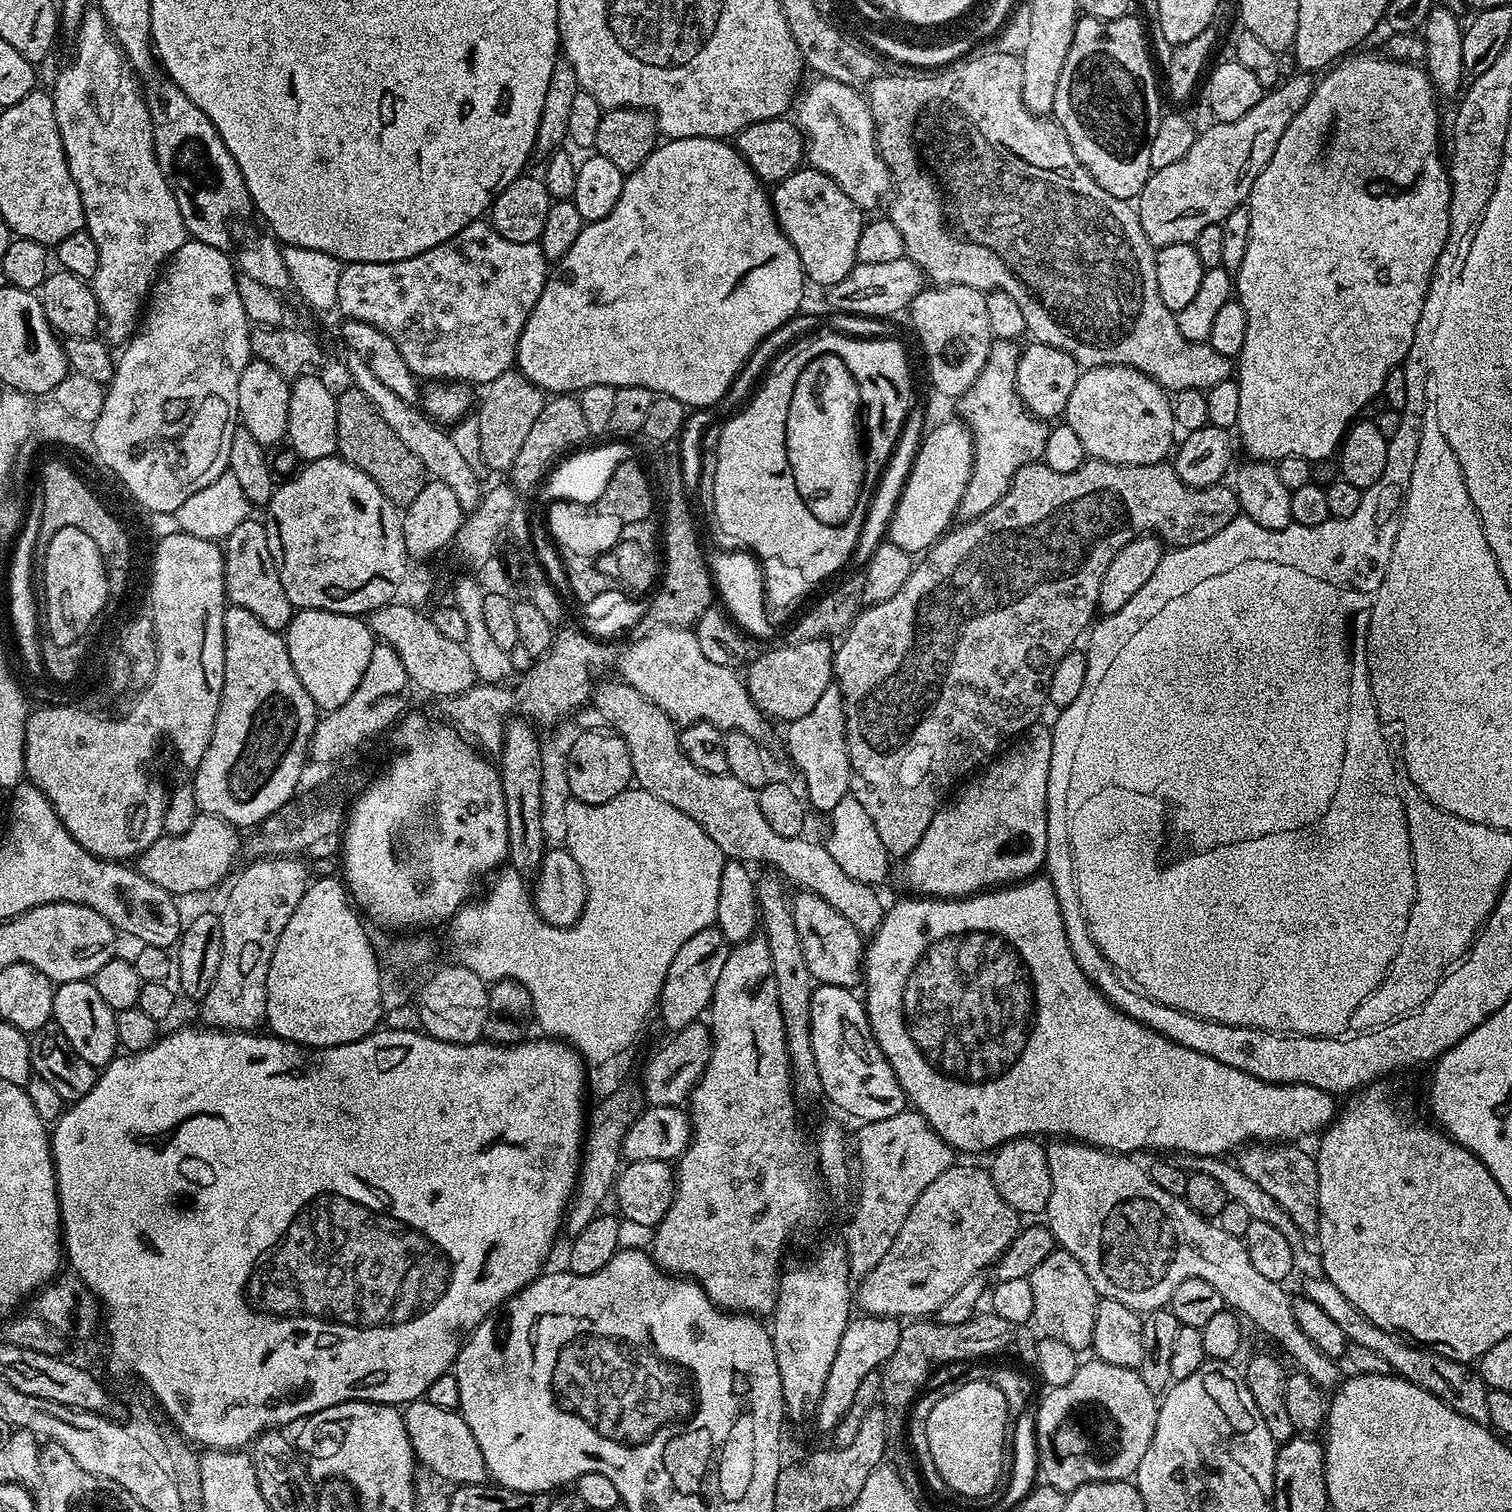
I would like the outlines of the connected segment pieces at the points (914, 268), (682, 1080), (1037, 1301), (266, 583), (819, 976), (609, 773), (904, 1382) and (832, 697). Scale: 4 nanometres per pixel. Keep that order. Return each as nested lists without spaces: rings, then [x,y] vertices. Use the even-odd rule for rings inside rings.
[[[907,255],[894,258],[894,262],[866,262],[865,264],[858,262],[850,270],[850,274],[842,278],[842,282],[831,285],[827,289],[829,309],[832,312],[852,312],[854,315],[892,318],[895,312],[900,312],[903,308],[905,311],[911,305],[912,299],[924,291],[925,287],[924,272],[913,260],[909,260]]]
[[[707,1023],[688,1024],[667,1038],[669,1040],[649,1058],[648,1065],[644,1068],[642,1087],[644,1099],[649,1105],[683,1105],[691,1097],[692,1089],[712,1057],[712,1034]]]
[[[1057,1250],[1043,1260],[1031,1274],[1034,1290],[1034,1314],[1032,1320],[1041,1328],[1044,1336],[1054,1338],[1058,1342],[1066,1342],[1077,1354],[1091,1349],[1094,1338],[1094,1318],[1098,1297],[1094,1290],[1094,1282],[1082,1270],[1082,1262],[1074,1258],[1074,1254]]]
[[[249,518],[234,527],[222,544],[224,550],[224,594],[232,604],[242,606],[242,610],[250,610],[254,618],[262,621],[262,626],[270,626],[270,630],[283,633],[292,621],[294,609],[290,598],[286,598],[286,590],[282,590],[282,578],[278,578],[278,566],[274,566],[274,558],[270,558],[270,546],[266,546],[266,530],[259,519]]]
[[[797,891],[791,897],[794,930],[798,930],[798,942],[802,944],[802,958],[810,970],[813,981],[820,984],[833,984],[839,988],[855,989],[862,980],[862,965],[866,940],[836,910],[816,893]]]
[[[612,730],[581,731],[576,741],[568,748],[568,765],[564,776],[568,779],[571,799],[580,800],[583,804],[605,804],[618,794],[622,794],[633,783],[630,752],[623,738]]]
[[[990,1310],[975,1313],[966,1322],[941,1324],[938,1320],[919,1319],[905,1323],[899,1334],[897,1349],[883,1365],[881,1373],[881,1401],[887,1411],[900,1412],[906,1409],[920,1388],[932,1377],[932,1373],[954,1361],[973,1361],[979,1358],[992,1358],[1018,1342],[1018,1354],[1022,1361],[1035,1363],[1037,1358],[1037,1335],[1021,1329],[1019,1325],[1007,1322],[1006,1318],[994,1315]]]
[[[835,682],[828,684],[814,708],[808,714],[802,714],[802,718],[791,721],[787,728],[784,740],[788,743],[788,756],[804,779],[804,788],[808,791],[807,803],[812,803],[824,814],[831,814],[834,806],[838,806],[838,802],[850,794],[850,754],[840,687]]]

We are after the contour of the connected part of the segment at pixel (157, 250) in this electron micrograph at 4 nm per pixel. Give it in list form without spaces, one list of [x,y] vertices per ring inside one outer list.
[[[99,7],[89,8],[88,13],[82,18],[82,22],[76,27],[74,33],[76,39],[76,49],[72,52],[72,57],[68,60],[68,65],[56,76],[56,81],[50,87],[50,95],[54,102],[54,118],[58,122],[58,134],[62,138],[62,146],[66,154],[66,162],[70,166],[70,174],[78,186],[78,194],[82,198],[82,210],[84,211],[84,228],[94,238],[94,246],[98,246],[98,270],[90,277],[92,293],[96,295],[96,307],[98,309],[99,319],[102,321],[103,339],[109,345],[123,345],[132,339],[133,332],[138,327],[138,321],[142,316],[142,309],[150,296],[150,289],[164,265],[171,260],[172,255],[190,239],[186,226],[182,222],[182,214],[178,210],[178,202],[174,202],[174,194],[158,166],[158,158],[154,150],[154,138],[152,137],[152,123],[148,107],[144,105],[144,94],[137,77],[132,68],[128,65],[128,60],[124,57],[124,51],[121,50],[116,39],[108,31],[108,26],[104,22],[104,15],[100,13]]]

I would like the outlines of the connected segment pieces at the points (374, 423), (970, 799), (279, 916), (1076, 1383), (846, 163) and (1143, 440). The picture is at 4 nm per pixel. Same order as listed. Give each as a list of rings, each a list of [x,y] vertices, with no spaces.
[[[351,386],[345,388],[345,392],[341,391],[336,397],[336,421],[338,422],[336,451],[340,459],[352,464],[358,470],[362,470],[362,474],[371,478],[374,486],[378,486],[378,490],[382,490],[382,494],[390,503],[407,506],[410,502],[414,502],[414,498],[418,498],[418,494],[426,482],[422,462],[418,462],[418,458],[414,458],[414,453],[399,440],[398,434],[394,434],[394,430],[390,430],[390,425],[382,419],[382,414],[378,414],[378,410],[374,410],[374,402],[370,402],[370,398],[366,398],[366,394],[362,394]]]
[[[1042,722],[1032,724],[1026,731],[1020,733],[1019,739],[1003,749],[994,759],[991,759],[976,775],[967,779],[945,802],[937,809],[926,834],[906,859],[904,864],[904,880],[908,883],[909,893],[919,894],[924,898],[939,898],[941,900],[955,900],[962,896],[975,896],[976,893],[991,890],[1005,884],[1015,884],[1018,880],[1027,880],[1029,876],[1037,875],[1045,867],[1044,859],[1048,856],[1048,782],[1052,770],[1052,759],[1055,757],[1053,750],[1053,736],[1051,729]]]
[[[265,858],[262,860],[251,861],[240,872],[240,877],[236,881],[231,881],[232,889],[228,892],[228,897],[224,900],[224,909],[219,909],[218,915],[222,922],[222,962],[218,966],[218,974],[214,978],[214,986],[204,996],[202,1003],[199,1005],[200,1016],[205,1025],[209,1028],[218,1028],[221,1030],[235,1030],[237,1032],[247,1032],[249,1030],[259,1029],[259,1024],[265,1023],[264,1015],[266,1014],[266,978],[270,970],[270,958],[274,958],[274,946],[278,946],[278,938],[282,938],[282,930],[286,930],[286,922],[290,922],[290,914],[294,914],[294,906],[302,902],[302,894],[307,890],[310,883],[310,875],[304,869],[305,861],[300,858]]]
[[[1089,1358],[1088,1361],[1081,1363],[1076,1369],[1074,1378],[1070,1378],[1070,1382],[1066,1382],[1066,1386],[1058,1386],[1057,1388],[1048,1388],[1045,1396],[1041,1398],[1035,1405],[1036,1414],[1036,1440],[1037,1440],[1037,1466],[1039,1468],[1039,1479],[1043,1483],[1054,1486],[1058,1490],[1062,1490],[1065,1494],[1073,1492],[1078,1486],[1086,1486],[1094,1482],[1110,1482],[1111,1480],[1131,1481],[1136,1475],[1138,1466],[1142,1462],[1142,1457],[1146,1455],[1146,1450],[1150,1450],[1150,1442],[1154,1438],[1154,1430],[1158,1422],[1158,1396],[1150,1390],[1150,1386],[1146,1386],[1146,1382],[1142,1382],[1139,1371],[1135,1368],[1127,1368],[1126,1366],[1114,1366],[1110,1362],[1102,1362],[1095,1358]]]
[[[813,80],[794,104],[794,120],[804,134],[807,163],[832,179],[861,210],[878,207],[880,199],[882,204],[889,195],[892,175],[876,149],[876,127],[865,93],[843,82]]]
[[[1098,366],[1081,371],[1070,402],[1066,402],[1063,419],[1078,434],[1091,459],[1122,466],[1150,466],[1167,461],[1178,436],[1169,393],[1130,366]]]

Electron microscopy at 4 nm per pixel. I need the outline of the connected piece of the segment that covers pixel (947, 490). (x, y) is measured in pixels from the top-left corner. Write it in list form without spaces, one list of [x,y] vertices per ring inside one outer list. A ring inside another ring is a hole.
[[[953,418],[921,439],[916,461],[904,483],[898,506],[888,523],[887,539],[910,554],[923,554],[953,527],[960,511],[962,494],[972,473],[972,436],[967,426]]]

